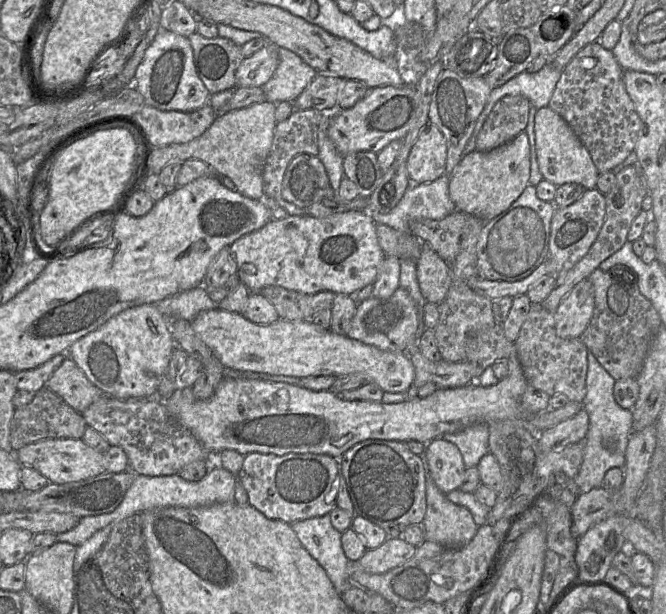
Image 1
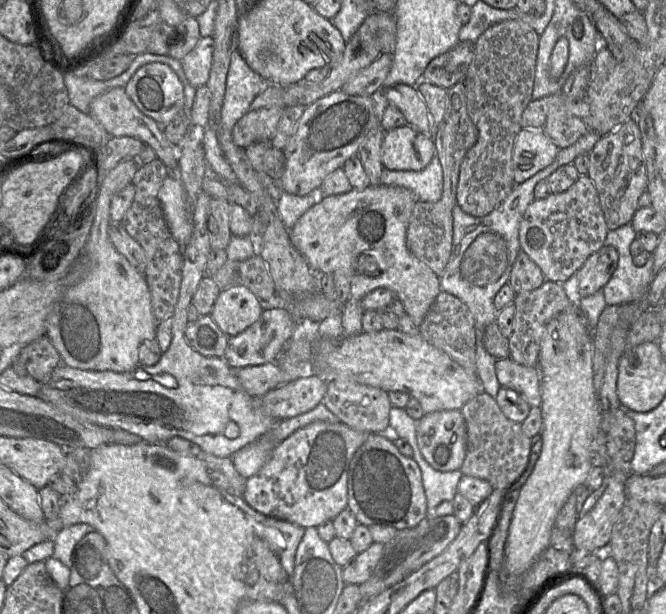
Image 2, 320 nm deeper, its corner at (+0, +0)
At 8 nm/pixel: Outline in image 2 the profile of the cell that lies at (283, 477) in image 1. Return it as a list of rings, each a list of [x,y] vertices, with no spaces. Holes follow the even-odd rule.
[[[316,421],[297,430],[273,449],[268,461],[255,475],[246,479],[244,500],[263,515],[286,520],[304,528],[317,527],[325,520],[333,520],[347,508],[349,465],[369,434],[371,433],[352,429],[341,422],[324,421]]]

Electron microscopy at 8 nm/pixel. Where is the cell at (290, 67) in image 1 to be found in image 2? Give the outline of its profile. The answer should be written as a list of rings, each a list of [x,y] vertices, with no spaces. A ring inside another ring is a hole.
[[[236,50],[232,55],[226,79],[221,107],[222,128],[232,132],[237,121],[269,84],[271,83],[250,68],[239,50]]]

